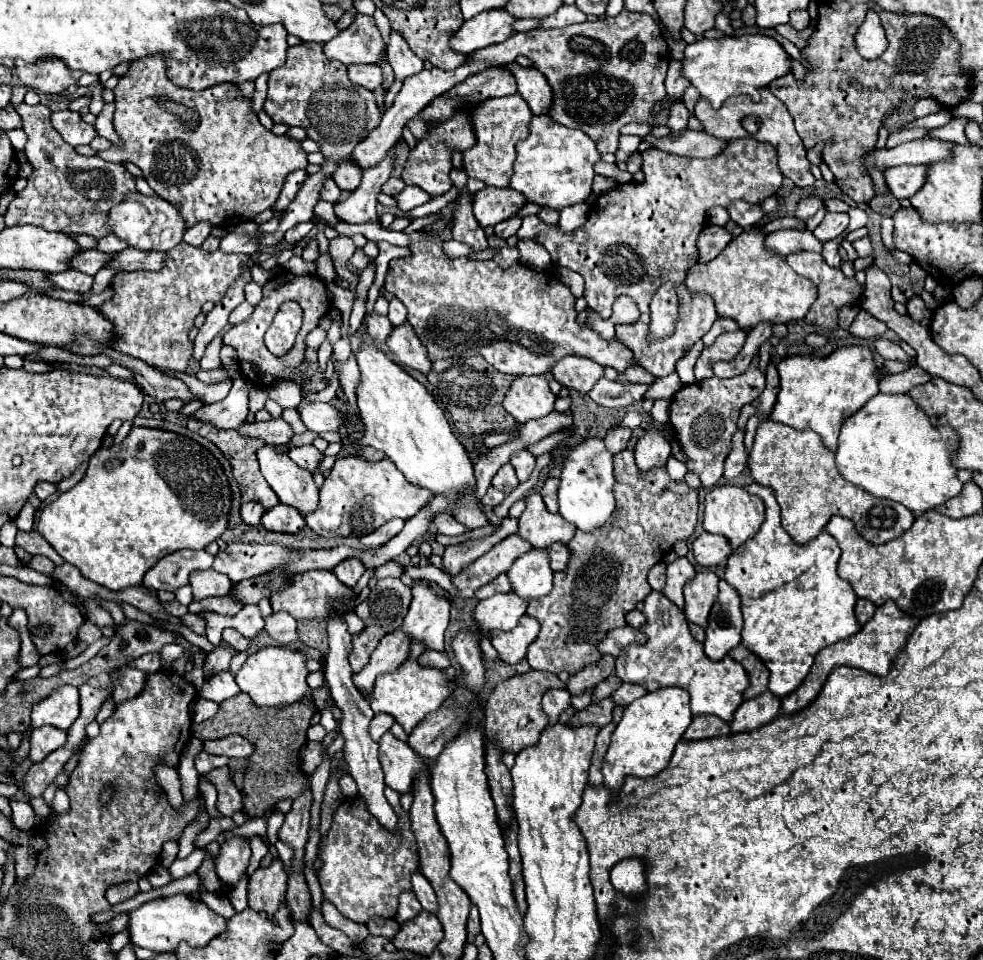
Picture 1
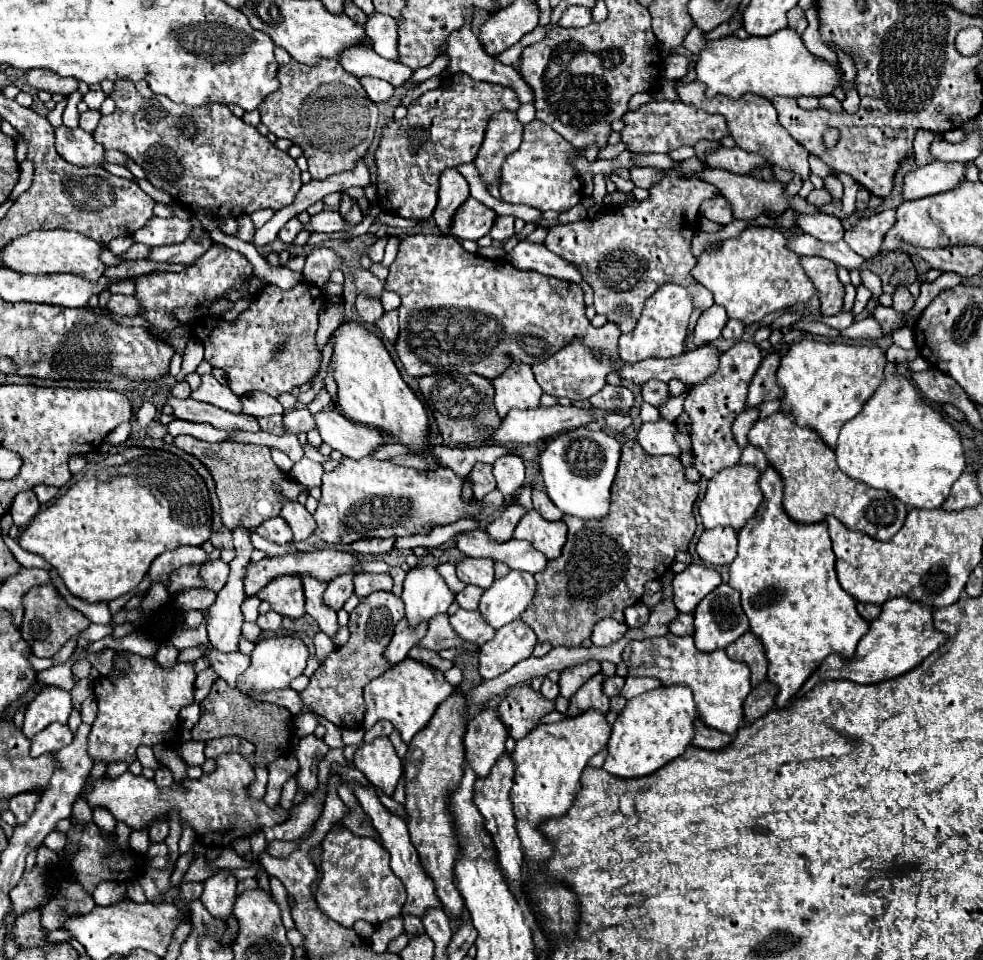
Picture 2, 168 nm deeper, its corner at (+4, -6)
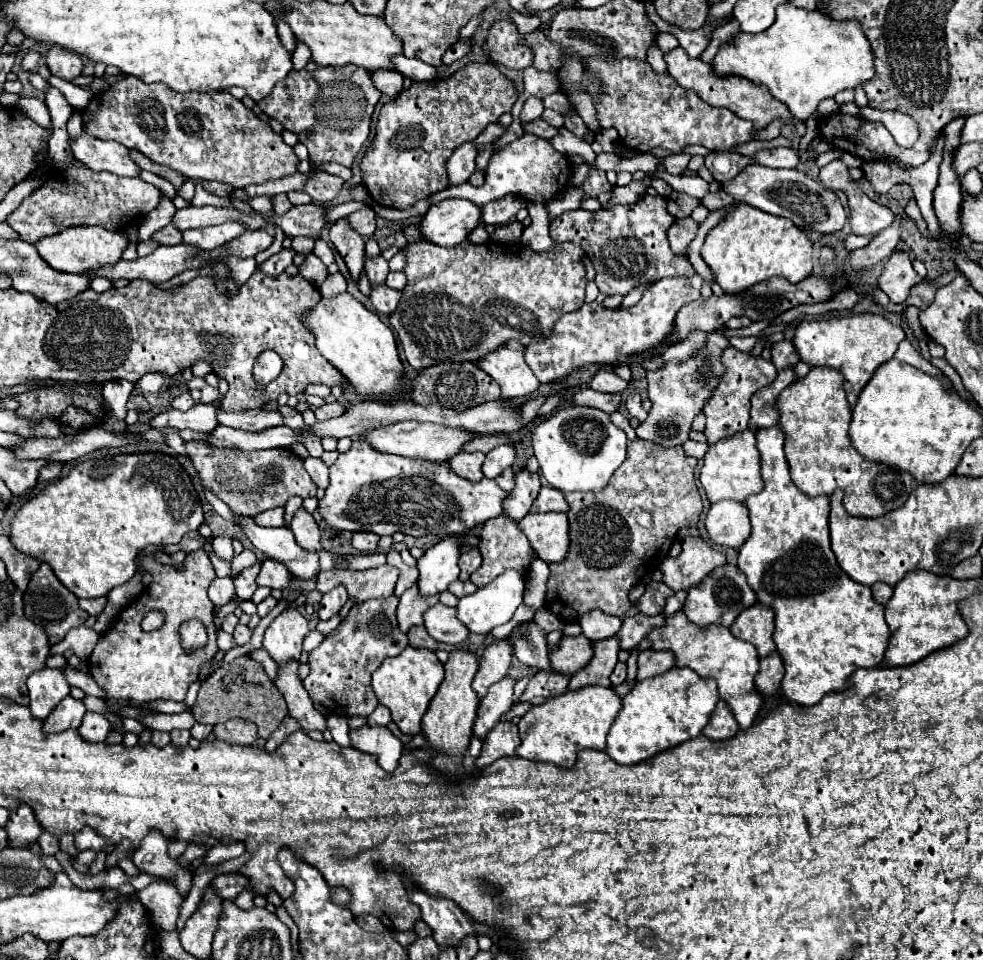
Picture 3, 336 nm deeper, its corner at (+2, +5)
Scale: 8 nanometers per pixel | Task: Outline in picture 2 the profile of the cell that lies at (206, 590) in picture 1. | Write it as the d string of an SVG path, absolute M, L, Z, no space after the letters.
M222 559L206 561L202 565L202 569L200 569L200 575L202 575L204 583L206 583L206 589L218 593L224 587L226 579L228 579L228 563L224 563Z

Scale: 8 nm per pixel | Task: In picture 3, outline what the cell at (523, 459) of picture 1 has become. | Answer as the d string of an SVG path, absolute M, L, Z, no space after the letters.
M496 446L494 450L490 450L486 454L482 472L486 478L496 478L498 474L502 474L502 470L510 468L516 462L516 448L514 446Z

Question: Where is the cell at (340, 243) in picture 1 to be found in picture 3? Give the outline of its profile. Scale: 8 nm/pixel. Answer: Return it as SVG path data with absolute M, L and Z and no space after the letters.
M254 196L252 200L250 200L250 206L258 212L258 214L262 214L264 218L266 218L266 228L270 226L270 220L268 218L272 218L274 216L274 208L272 208L272 196Z

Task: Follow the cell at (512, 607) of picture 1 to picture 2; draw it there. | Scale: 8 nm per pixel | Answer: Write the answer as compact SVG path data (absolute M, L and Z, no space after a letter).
M458 609L458 613L454 613L450 617L450 625L452 629L456 631L456 635L462 639L462 641L468 641L468 643L474 643L474 645L484 645L486 641L490 641L494 637L494 629L482 619L480 613L476 611L464 611L464 609Z

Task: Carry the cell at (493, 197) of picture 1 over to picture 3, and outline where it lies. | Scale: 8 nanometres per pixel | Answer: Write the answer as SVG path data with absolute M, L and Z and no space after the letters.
M450 198L434 204L422 220L422 236L438 246L456 246L482 224L480 208L464 198Z

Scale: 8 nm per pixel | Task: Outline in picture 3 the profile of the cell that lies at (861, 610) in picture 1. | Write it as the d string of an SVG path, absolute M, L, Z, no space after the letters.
M884 582L882 584L874 584L872 586L872 596L874 596L874 600L878 604L886 604L890 600L890 596L892 596L892 588L886 586Z

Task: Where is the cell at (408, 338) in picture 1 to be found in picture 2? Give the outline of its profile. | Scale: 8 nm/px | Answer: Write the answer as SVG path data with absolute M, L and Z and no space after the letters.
M394 309L392 313L384 313L380 317L380 321L376 321L376 327L380 329L380 333L388 339L388 341L396 341L398 337L398 311Z

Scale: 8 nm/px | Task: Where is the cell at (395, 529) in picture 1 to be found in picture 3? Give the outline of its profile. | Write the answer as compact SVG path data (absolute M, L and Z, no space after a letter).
M354 532L352 536L352 546L364 554L376 552L378 542L380 542L380 536L374 532Z

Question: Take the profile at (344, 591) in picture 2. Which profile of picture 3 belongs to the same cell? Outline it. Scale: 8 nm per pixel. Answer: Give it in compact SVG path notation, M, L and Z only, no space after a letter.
M336 586L330 592L326 592L320 602L320 612L318 612L320 620L332 618L346 604L346 600L348 600L348 592L344 586Z

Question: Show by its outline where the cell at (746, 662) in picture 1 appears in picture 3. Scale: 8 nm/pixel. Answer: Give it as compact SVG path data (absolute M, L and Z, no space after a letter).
M754 604L754 608L744 610L738 616L738 622L734 622L734 626L730 626L730 632L736 638L754 644L758 650L758 656L766 658L768 654L772 654L776 650L774 640L772 640L772 632L774 632L772 616L774 614L770 608L766 608L762 604Z

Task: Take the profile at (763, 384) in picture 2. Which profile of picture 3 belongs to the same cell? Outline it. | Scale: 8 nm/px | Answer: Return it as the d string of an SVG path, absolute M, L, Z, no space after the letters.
M788 340L772 344L772 364L776 370L788 370L798 364L798 354L794 354L794 346Z

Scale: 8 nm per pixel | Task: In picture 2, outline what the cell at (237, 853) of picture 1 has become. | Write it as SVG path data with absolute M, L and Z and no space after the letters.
M220 871L218 875L204 881L202 905L212 913L212 917L226 921L232 915L232 907L236 901L236 879L230 871Z

